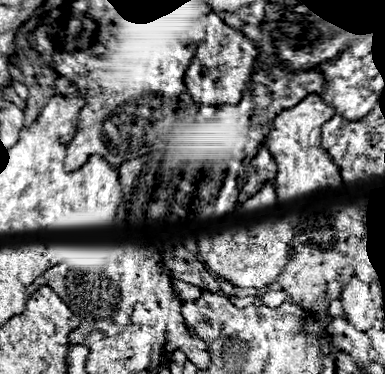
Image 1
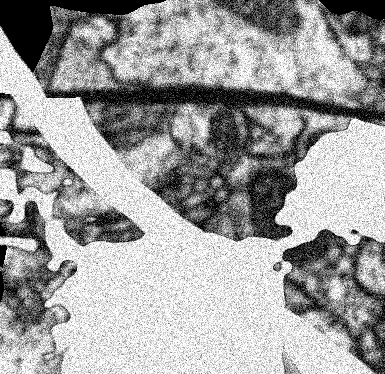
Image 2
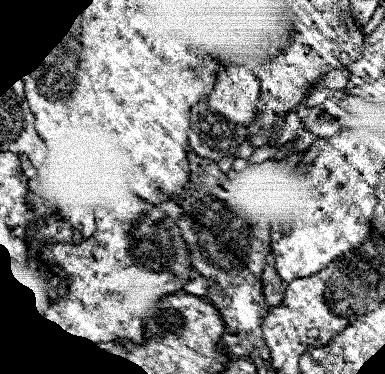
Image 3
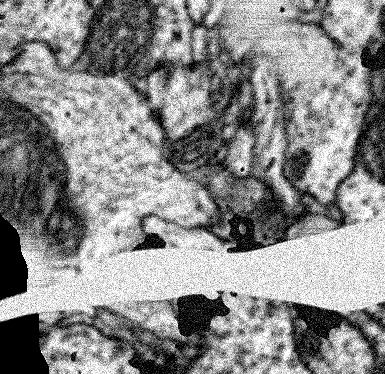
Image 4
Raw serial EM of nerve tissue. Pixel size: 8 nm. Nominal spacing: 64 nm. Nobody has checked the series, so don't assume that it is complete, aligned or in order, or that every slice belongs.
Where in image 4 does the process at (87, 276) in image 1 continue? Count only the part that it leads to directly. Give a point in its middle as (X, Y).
(138, 11)

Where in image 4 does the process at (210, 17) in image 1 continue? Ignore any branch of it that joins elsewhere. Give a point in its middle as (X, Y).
(336, 352)

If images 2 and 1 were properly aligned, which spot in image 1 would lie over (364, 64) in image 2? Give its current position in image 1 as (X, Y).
(28, 120)

